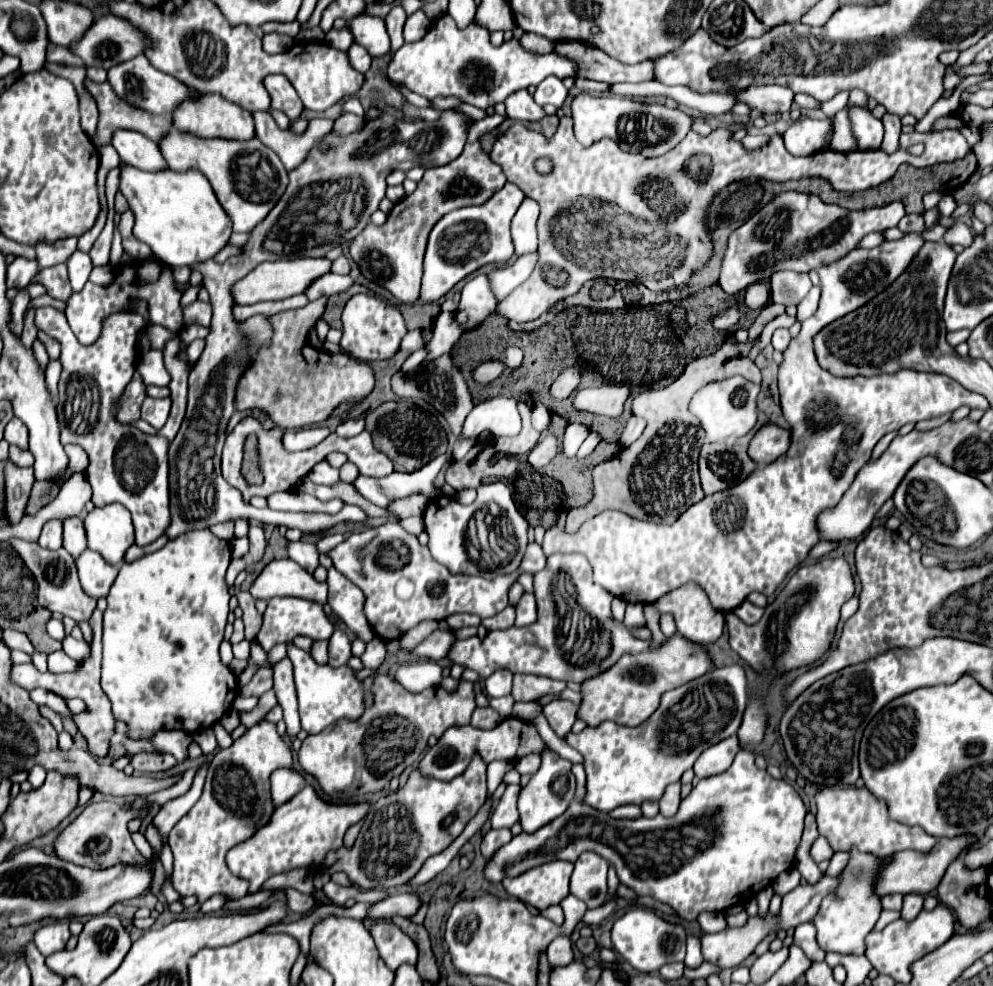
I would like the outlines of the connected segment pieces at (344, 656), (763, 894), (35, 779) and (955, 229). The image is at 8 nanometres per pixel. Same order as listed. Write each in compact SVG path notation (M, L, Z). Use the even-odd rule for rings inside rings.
M336 629L328 641L328 663L334 667L340 667L348 661L350 657L350 639L344 631Z
M771 885L766 886L756 894L756 900L759 908L758 909L759 916L766 915L766 913L769 910L771 898L773 897L774 894L775 893Z
M32 767L28 771L28 783L32 785L32 789L38 789L44 783L44 779L46 779L46 771L42 771L40 767Z
M954 221L954 225L948 227L948 231L944 235L944 243L948 243L948 245L956 245L958 243L962 247L968 247L972 243L972 239L974 239L972 229L962 221Z

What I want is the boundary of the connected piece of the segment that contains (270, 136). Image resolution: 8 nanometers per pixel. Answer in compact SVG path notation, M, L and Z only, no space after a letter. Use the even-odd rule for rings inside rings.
M254 111L252 117L256 125L256 137L262 139L262 143L266 143L266 147L270 147L282 159L288 171L298 167L298 163L306 159L310 145L314 145L318 137L332 131L334 127L334 121L330 119L312 119L306 133L294 135L292 131L282 131L270 111Z

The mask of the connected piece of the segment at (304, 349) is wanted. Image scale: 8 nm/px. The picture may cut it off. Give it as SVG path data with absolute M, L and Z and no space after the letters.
M324 295L310 301L306 307L268 317L274 335L266 347L258 349L256 359L238 379L236 411L260 409L276 427L294 429L326 421L336 407L344 403L358 403L368 397L374 387L374 373L370 365L344 353L316 349L308 343L308 329L318 321L318 317L322 317L326 301L328 297Z

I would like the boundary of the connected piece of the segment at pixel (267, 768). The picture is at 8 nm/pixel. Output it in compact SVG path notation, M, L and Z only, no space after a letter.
M268 721L256 723L232 747L214 755L200 799L170 831L170 849L174 853L172 885L180 895L196 895L198 903L204 903L214 893L226 893L230 899L246 895L248 881L232 875L224 857L234 845L252 837L254 831L270 821L274 813L270 775L274 769L290 767L292 751L278 735L276 725Z

